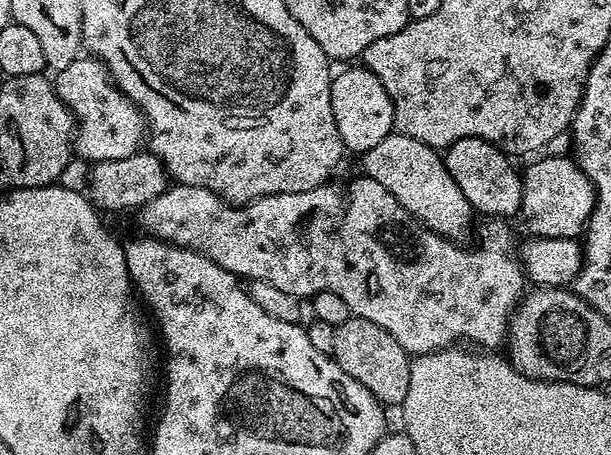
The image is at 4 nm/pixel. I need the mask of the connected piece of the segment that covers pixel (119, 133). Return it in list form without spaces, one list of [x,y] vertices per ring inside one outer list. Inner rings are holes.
[[[81,57],[70,61],[66,69],[55,72],[54,82],[58,97],[72,112],[78,124],[74,135],[74,151],[79,158],[81,155],[89,159],[89,164],[95,165],[102,161],[130,157],[141,150],[140,142],[146,139],[144,115],[136,104],[131,103],[116,88],[107,67],[99,59]]]

